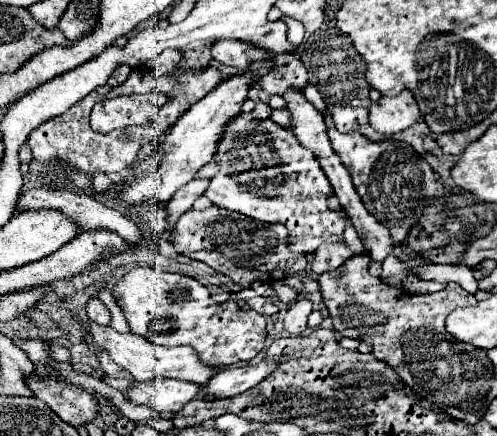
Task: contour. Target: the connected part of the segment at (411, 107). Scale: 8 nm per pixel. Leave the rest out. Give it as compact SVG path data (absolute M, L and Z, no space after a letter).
M409 90L397 96L381 96L369 108L369 124L381 134L395 134L419 120L419 106Z

